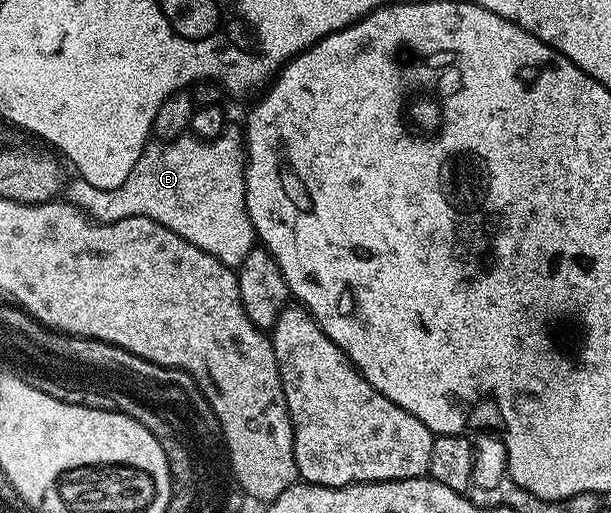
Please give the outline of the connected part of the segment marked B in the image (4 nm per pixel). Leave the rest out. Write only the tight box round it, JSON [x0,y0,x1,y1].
[67,133,254,269]

